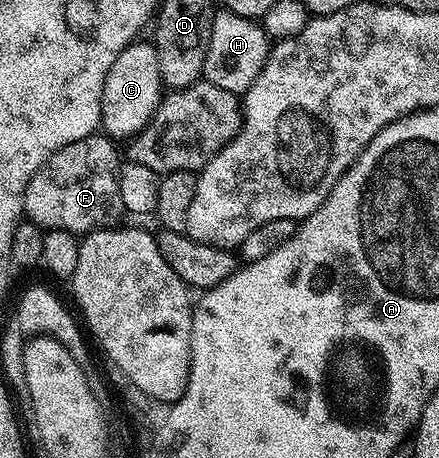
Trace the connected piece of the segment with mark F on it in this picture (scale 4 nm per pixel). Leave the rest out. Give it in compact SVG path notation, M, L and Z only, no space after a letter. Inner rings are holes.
M94 135L67 143L27 183L24 216L42 230L66 229L68 233L84 235L95 229L107 229L123 217L123 199L119 199L117 182L117 149L104 135Z

